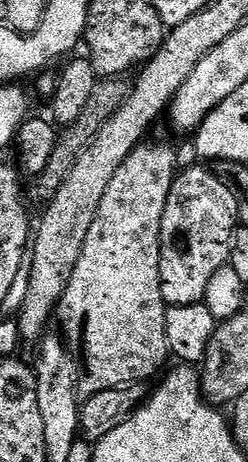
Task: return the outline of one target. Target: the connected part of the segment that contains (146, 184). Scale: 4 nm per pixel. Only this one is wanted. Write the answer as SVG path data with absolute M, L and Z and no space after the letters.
M149 139L135 147L135 151L122 163L119 171L115 171L111 183L107 183L107 191L87 231L83 251L75 263L69 286L61 296L59 306L60 332L68 348L73 351L81 349L80 373L77 377L78 398L84 399L99 391L148 382L148 377L156 378L157 368L165 360L170 360L165 330L167 306L161 297L159 255L163 207L167 205L167 195L173 186L175 170L178 168L176 165L177 153L171 146L160 145Z

